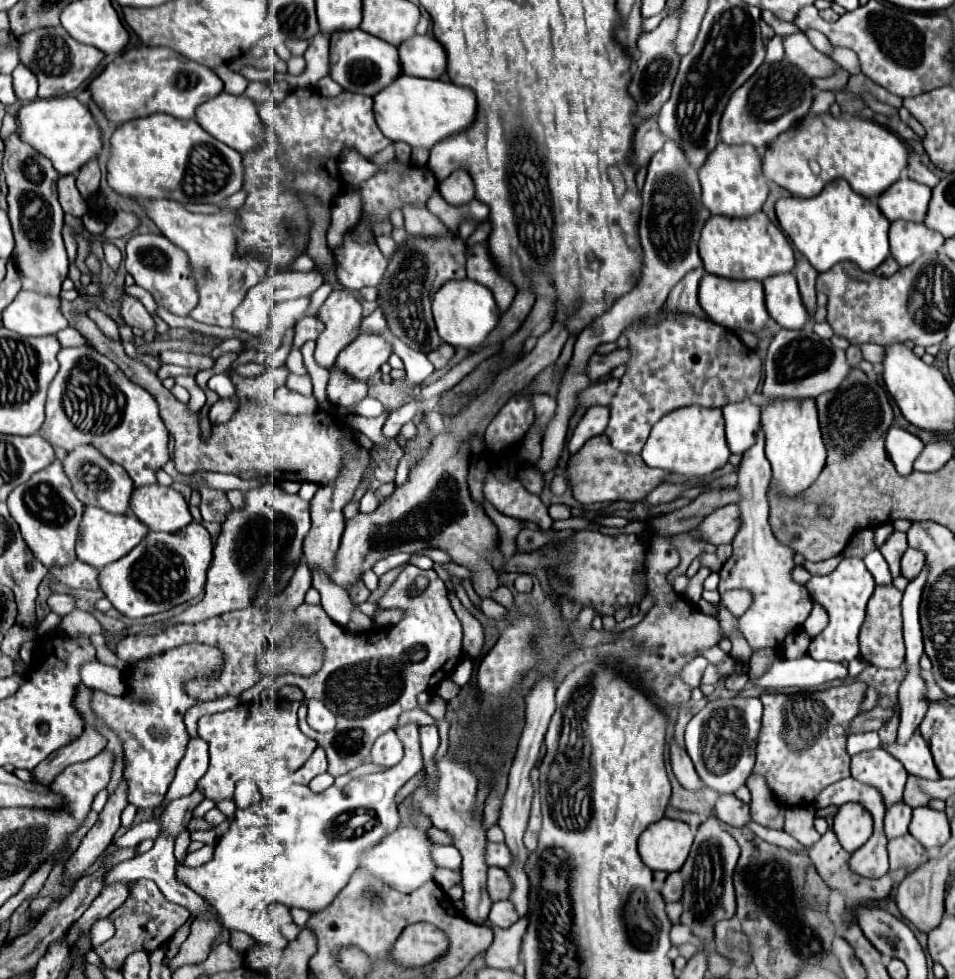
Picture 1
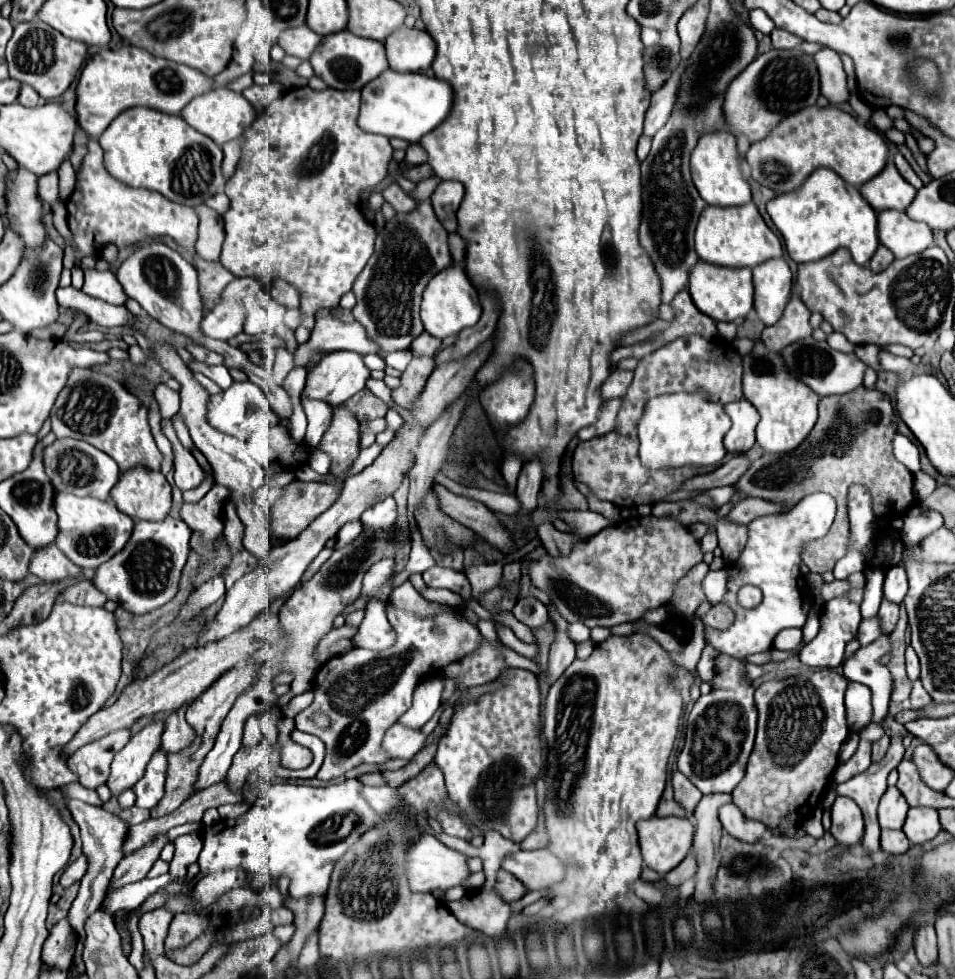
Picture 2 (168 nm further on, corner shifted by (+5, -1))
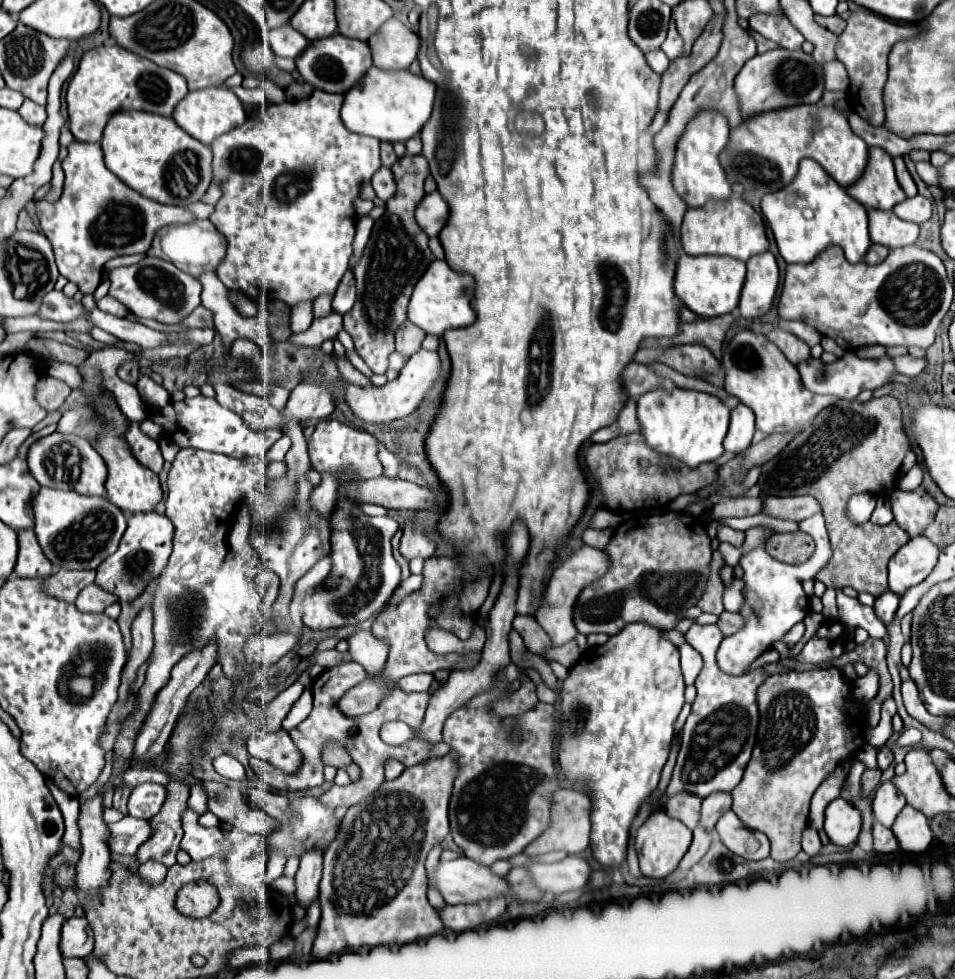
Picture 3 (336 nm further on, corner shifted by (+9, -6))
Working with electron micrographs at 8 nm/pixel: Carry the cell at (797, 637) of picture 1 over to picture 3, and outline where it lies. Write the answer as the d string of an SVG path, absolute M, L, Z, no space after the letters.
M802 621L795 624L795 627L793 627L793 629L791 629L791 631L789 631L789 633L787 633L787 635L785 635L781 641L783 641L785 645L789 645L789 647L791 647L791 645L795 645L795 643L797 643L797 641L803 637L804 632L805 625Z

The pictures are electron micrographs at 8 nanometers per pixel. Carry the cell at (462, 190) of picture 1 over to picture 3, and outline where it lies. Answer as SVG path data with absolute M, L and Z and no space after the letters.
M439 191L425 195L415 209L415 219L419 227L427 233L427 237L437 237L447 217L449 217L449 205Z

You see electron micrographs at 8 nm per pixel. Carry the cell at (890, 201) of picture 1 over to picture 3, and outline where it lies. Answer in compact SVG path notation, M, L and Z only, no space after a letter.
M869 147L869 163L863 177L855 185L847 187L847 193L867 209L893 209L899 201L907 199L897 185L893 157L881 147Z

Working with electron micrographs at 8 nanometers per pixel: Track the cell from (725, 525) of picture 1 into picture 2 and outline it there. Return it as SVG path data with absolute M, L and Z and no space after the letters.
M745 498L741 502L737 502L731 512L727 514L727 520L733 524L743 524L747 526L753 518L757 516L767 516L767 514L777 514L781 508L767 502L767 500L759 500L759 498Z

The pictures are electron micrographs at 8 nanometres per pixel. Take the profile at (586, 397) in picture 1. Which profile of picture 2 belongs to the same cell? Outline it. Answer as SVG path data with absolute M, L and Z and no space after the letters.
M613 370L611 374L609 374L609 378L603 382L603 386L601 386L601 396L603 396L603 400L611 400L611 398L621 398L623 396L623 392L627 390L627 386L631 384L631 376L633 376L633 372L625 372L625 370Z

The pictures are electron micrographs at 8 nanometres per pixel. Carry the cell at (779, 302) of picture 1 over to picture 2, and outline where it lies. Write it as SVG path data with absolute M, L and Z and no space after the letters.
M767 260L767 264L759 264L753 268L755 280L755 312L765 326L773 326L783 316L791 294L791 270L787 262Z

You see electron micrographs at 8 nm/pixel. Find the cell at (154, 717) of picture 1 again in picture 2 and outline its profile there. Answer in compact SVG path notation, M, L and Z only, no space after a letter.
M159 748L149 760L143 778L133 786L133 792L137 796L135 806L153 808L163 796L165 778L167 778L167 752Z

